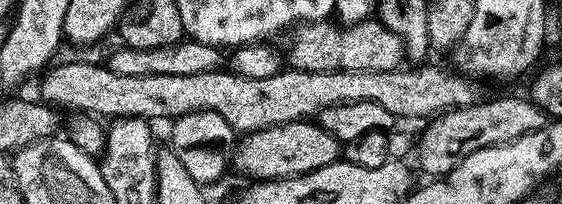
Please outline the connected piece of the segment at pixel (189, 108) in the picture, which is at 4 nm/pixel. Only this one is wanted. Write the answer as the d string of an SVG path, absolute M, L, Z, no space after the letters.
M92 62L53 65L40 84L39 97L45 103L70 106L100 118L130 116L174 120L190 112L216 111L236 134L312 118L325 108L354 102L374 102L394 118L405 116L408 120L420 120L423 116L433 118L455 108L469 107L478 100L475 79L456 70L447 72L444 68L427 66L408 66L391 72L281 70L270 78L246 78L232 70L194 75L128 76Z

